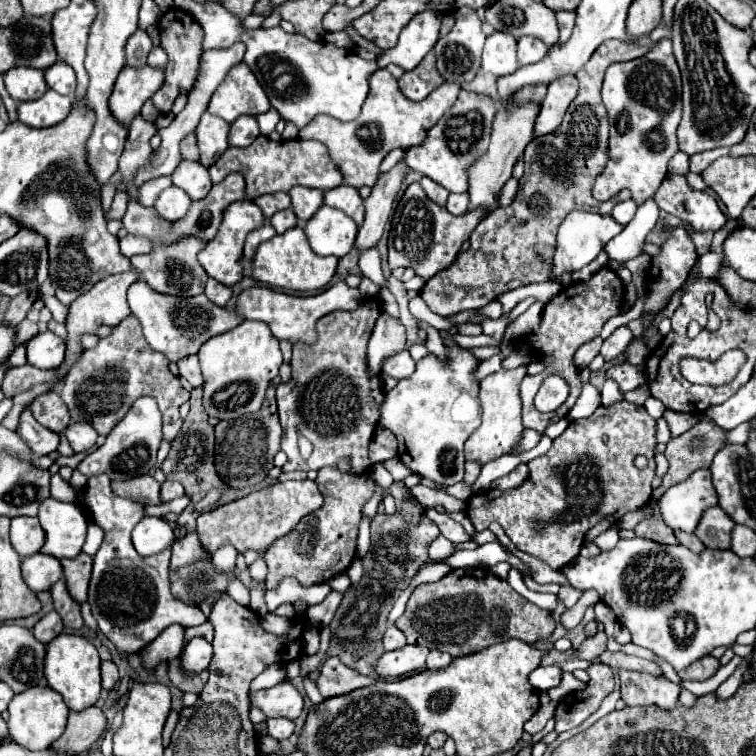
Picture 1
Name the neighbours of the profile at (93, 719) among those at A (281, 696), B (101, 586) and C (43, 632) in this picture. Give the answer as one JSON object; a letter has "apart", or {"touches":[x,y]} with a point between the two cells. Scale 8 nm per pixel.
{"A":"apart","B":"apart","C":"apart"}

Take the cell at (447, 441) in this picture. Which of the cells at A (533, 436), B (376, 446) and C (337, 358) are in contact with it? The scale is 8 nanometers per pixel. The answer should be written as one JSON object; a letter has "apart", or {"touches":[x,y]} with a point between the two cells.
{"A":"apart","B":{"touches":[395,438]},"C":{"touches":[380,408]}}

